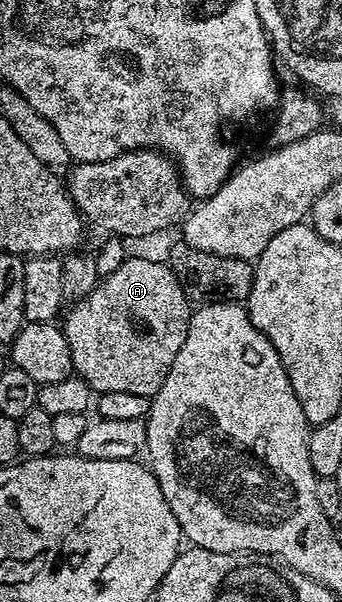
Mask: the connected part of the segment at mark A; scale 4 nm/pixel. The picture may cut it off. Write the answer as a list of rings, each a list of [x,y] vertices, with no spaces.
[[[134,256],[127,257],[116,272],[105,275],[90,294],[70,307],[70,315],[69,310],[65,315],[64,329],[77,377],[83,378],[91,391],[98,394],[136,392],[145,398],[153,396],[160,384],[164,384],[172,368],[172,360],[176,360],[176,352],[180,352],[180,344],[184,344],[186,339],[192,313],[191,299],[165,261],[153,262],[150,258]]]

